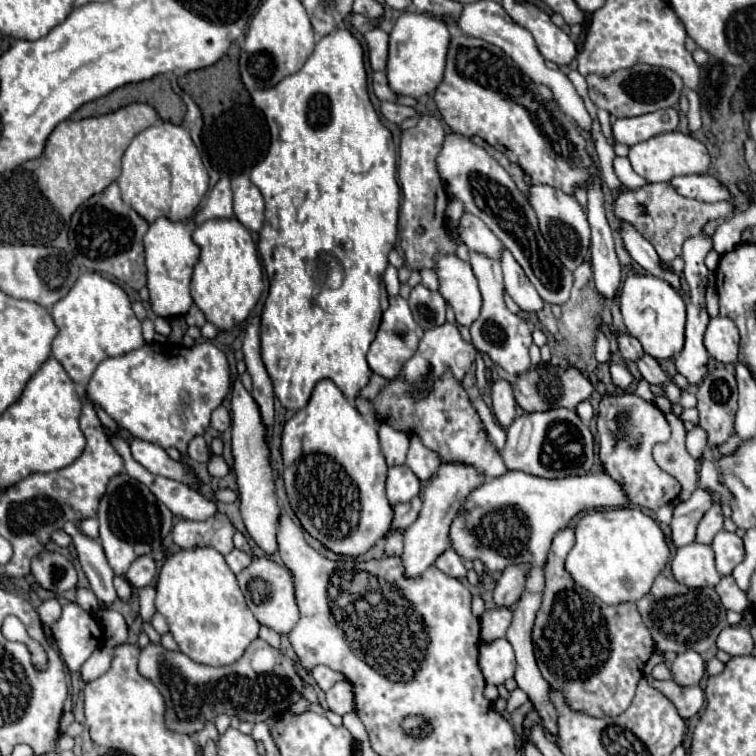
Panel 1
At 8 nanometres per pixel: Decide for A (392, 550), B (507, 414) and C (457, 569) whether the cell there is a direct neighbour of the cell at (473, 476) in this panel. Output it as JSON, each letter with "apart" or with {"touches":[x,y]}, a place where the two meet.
{"A":{"touches":[402,543]},"B":"apart","C":{"touches":[440,554]}}

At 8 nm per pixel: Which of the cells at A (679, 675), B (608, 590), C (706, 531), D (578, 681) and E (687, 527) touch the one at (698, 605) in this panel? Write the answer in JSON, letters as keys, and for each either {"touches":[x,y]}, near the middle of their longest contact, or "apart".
{"A":{"touches":[689,649]},"B":{"touches":[650,588]},"C":"apart","D":{"touches":[645,625]},"E":"apart"}

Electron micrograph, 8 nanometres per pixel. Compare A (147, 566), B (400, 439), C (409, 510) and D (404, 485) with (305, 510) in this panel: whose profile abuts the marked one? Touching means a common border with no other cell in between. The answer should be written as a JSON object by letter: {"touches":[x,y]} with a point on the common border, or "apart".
{"A":"apart","B":{"touches":[380,447]},"C":{"touches":[392,518]},"D":{"touches":[385,489]}}

